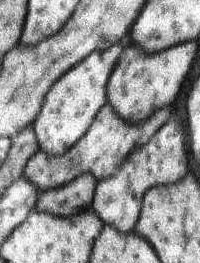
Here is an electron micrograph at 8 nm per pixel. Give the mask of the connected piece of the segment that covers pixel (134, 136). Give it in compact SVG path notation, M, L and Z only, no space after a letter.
M173 105L164 107L157 110L145 122L131 125L115 115L111 106L103 107L103 111L99 111L99 119L94 119L95 127L91 127L91 131L87 130L87 139L83 139L79 147L70 147L71 151L67 150L67 155L58 156L49 155L39 149L30 159L22 177L33 187L38 187L40 192L66 186L81 174L92 173L100 180L110 178L127 157L137 148L143 147L155 135L155 132L171 117L172 109Z

